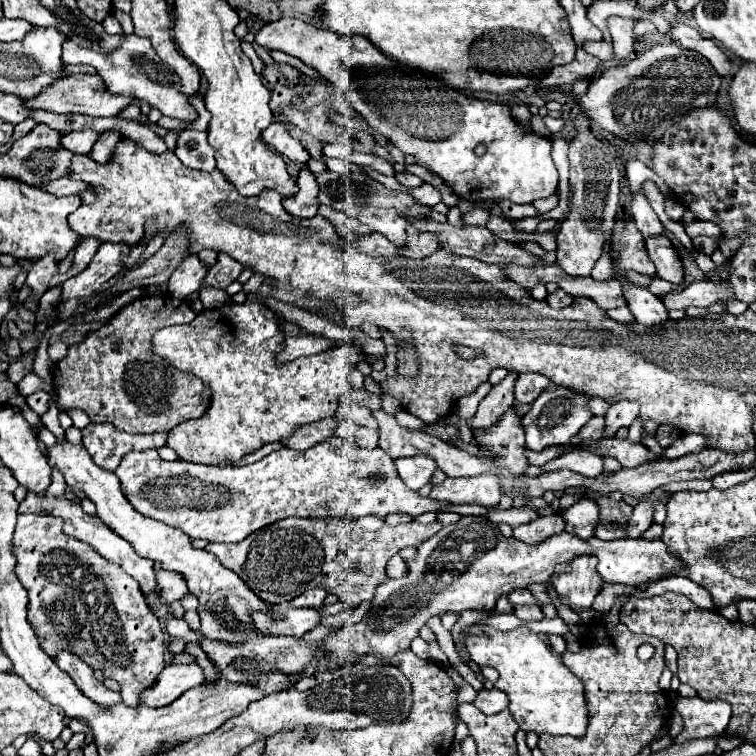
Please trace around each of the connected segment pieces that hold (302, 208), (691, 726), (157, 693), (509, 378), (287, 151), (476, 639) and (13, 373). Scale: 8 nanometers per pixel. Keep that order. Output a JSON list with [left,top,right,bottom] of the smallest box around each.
[[284,169,318,217],[674,697,730,745],[140,665,202,707],[468,371,518,429],[262,121,310,163],[464,623,588,737],[8,353,34,383]]

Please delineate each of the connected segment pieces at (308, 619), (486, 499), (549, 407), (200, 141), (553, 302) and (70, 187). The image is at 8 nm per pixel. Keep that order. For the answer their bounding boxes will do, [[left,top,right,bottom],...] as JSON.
[[252,603,322,637],[430,473,500,509],[522,385,590,451],[176,129,216,171],[546,289,574,309],[42,177,92,197]]

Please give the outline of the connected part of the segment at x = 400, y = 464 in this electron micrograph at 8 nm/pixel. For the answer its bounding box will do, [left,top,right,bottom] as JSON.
[396,455,436,491]

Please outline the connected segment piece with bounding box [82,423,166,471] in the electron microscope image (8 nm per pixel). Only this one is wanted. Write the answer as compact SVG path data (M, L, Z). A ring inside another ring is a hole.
M90 423L88 427L82 429L82 443L90 451L90 455L94 457L94 463L98 463L102 469L114 471L128 451L142 451L142 449L158 449L158 447L162 447L166 443L166 433L132 435L132 433L116 429L112 423Z

